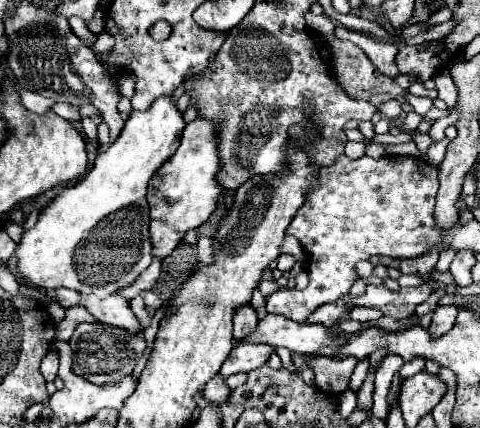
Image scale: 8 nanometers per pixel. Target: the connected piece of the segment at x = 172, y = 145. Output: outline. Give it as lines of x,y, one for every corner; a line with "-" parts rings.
172,96
158,98
144,112
132,110
120,136
114,140
112,146
106,148
106,152
100,152
96,156
96,162
92,170
84,176
84,180
78,180
76,186
64,188
40,212
38,224
22,234
22,242
16,246
18,276
34,288
56,290
64,286
82,294
96,294
100,298
110,296
112,292
118,292
120,288
132,284
152,262
152,244
148,236
150,218
146,202
148,182
156,174
156,170
176,152
184,126
184,118
178,112
176,100

